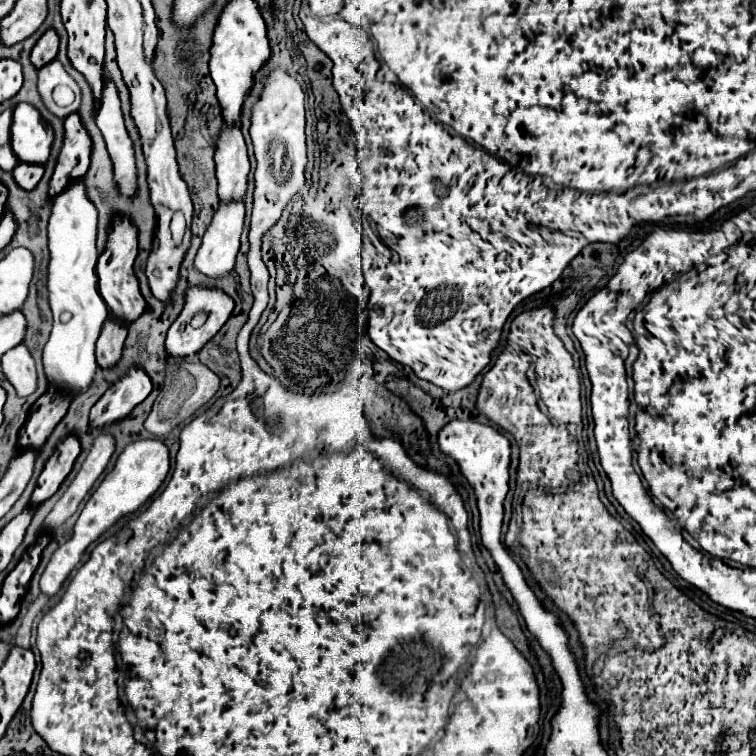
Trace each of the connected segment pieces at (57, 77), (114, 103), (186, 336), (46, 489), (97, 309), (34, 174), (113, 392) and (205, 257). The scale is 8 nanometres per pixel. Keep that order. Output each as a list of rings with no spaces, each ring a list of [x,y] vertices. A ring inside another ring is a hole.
[[[52,60],[52,64],[46,64],[44,68],[38,70],[38,92],[40,92],[40,96],[42,96],[44,106],[46,106],[54,116],[58,116],[58,118],[62,118],[62,120],[68,118],[72,112],[76,112],[78,106],[80,106],[80,88],[78,88],[78,84],[68,76],[68,72],[62,68],[62,64],[60,64],[58,60]],[[58,84],[66,84],[66,86],[72,88],[74,94],[76,94],[76,100],[74,100],[70,106],[66,106],[66,108],[56,106],[54,100],[52,100],[52,90],[54,90]]]
[[[110,82],[104,88],[104,104],[96,116],[96,124],[106,140],[110,158],[114,162],[114,182],[118,184],[120,194],[136,194],[136,162],[132,140],[124,128],[124,118],[120,112],[120,100],[116,98],[116,86]]]
[[[204,286],[188,288],[184,308],[166,332],[166,350],[172,356],[194,356],[224,326],[232,310],[234,310],[234,300],[224,290],[204,288]]]
[[[70,434],[56,444],[54,454],[50,456],[48,464],[44,464],[44,470],[38,478],[38,484],[36,484],[36,490],[32,494],[30,504],[38,506],[40,502],[48,500],[58,490],[62,480],[72,470],[72,464],[74,464],[78,454],[80,454],[80,440],[76,434]]]
[[[78,180],[72,188],[66,188],[62,196],[52,200],[52,216],[48,224],[48,296],[54,322],[44,346],[44,370],[50,382],[70,388],[72,396],[84,392],[94,378],[98,368],[94,344],[108,318],[108,306],[98,292],[96,280],[96,224],[98,212],[86,196],[84,180]]]
[[[18,164],[12,170],[12,178],[22,190],[32,190],[42,178],[42,174],[44,174],[44,168],[38,164]]]
[[[132,366],[92,406],[90,424],[94,428],[100,428],[104,424],[110,424],[128,416],[128,412],[132,412],[132,408],[138,406],[150,392],[152,392],[152,382],[148,374],[142,368]]]
[[[220,202],[202,238],[194,266],[206,276],[224,276],[234,268],[244,226],[244,202]]]

